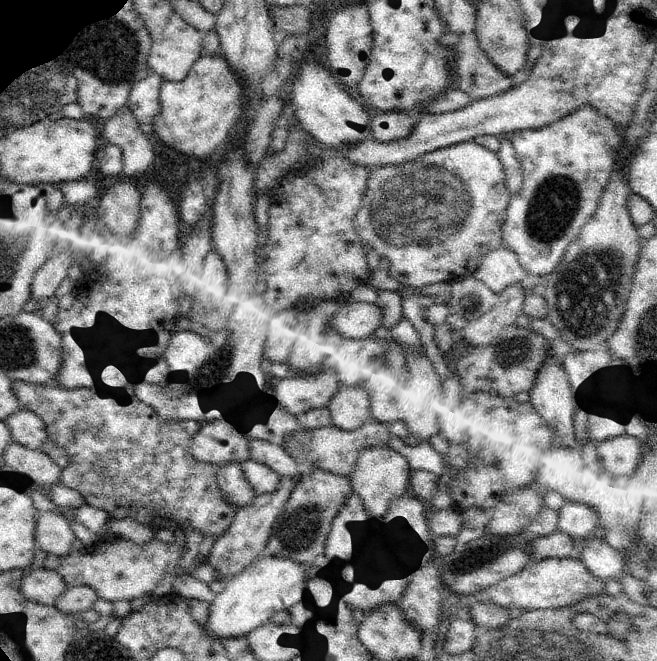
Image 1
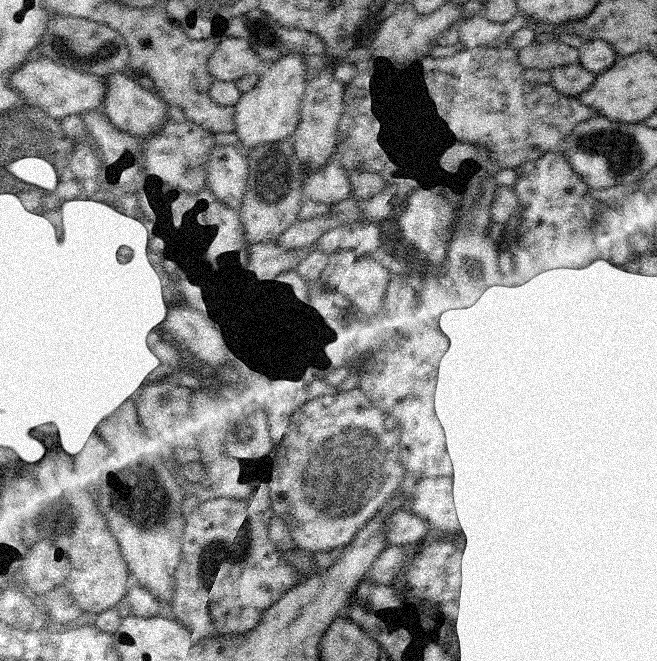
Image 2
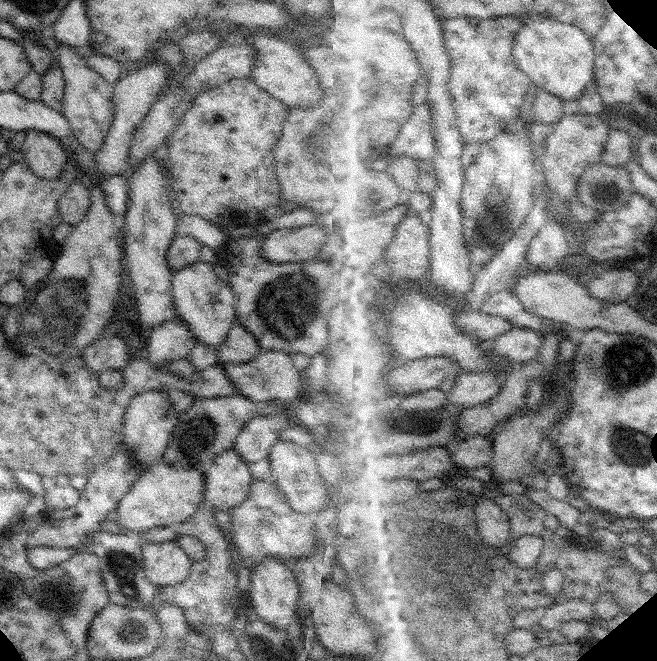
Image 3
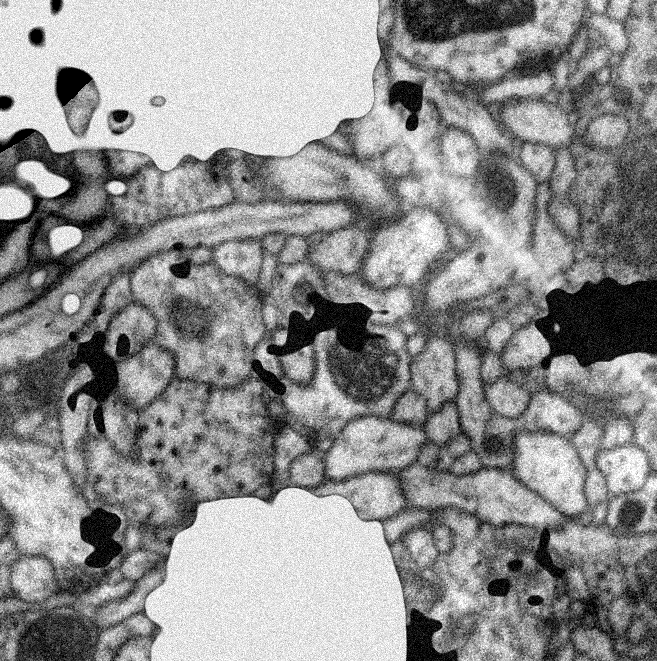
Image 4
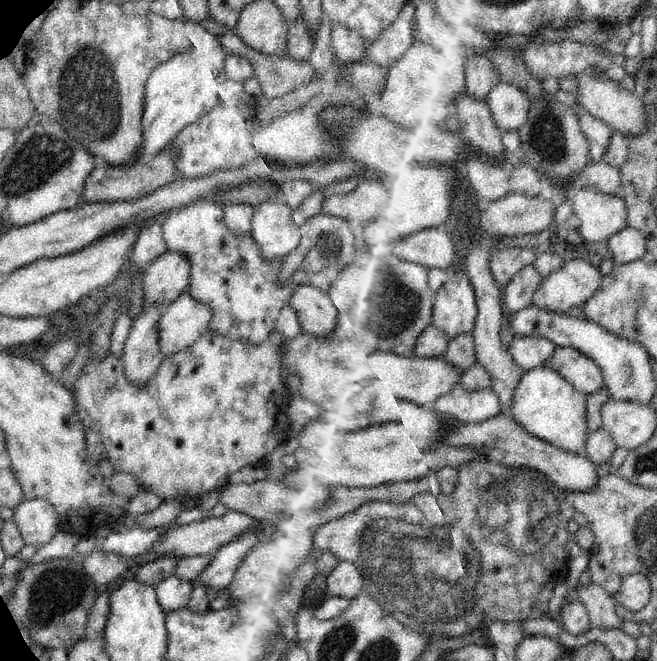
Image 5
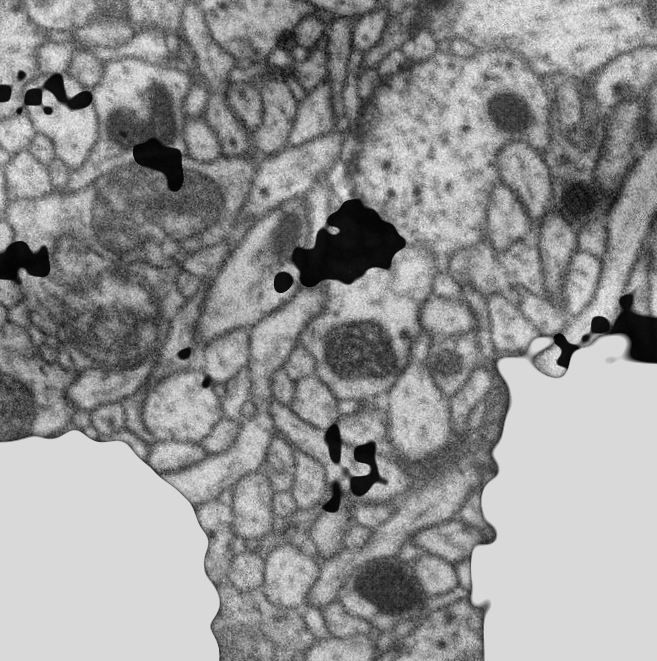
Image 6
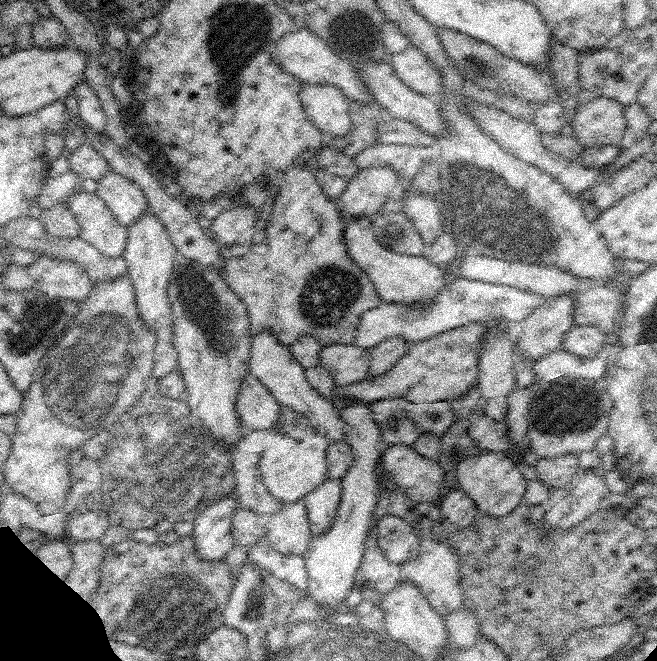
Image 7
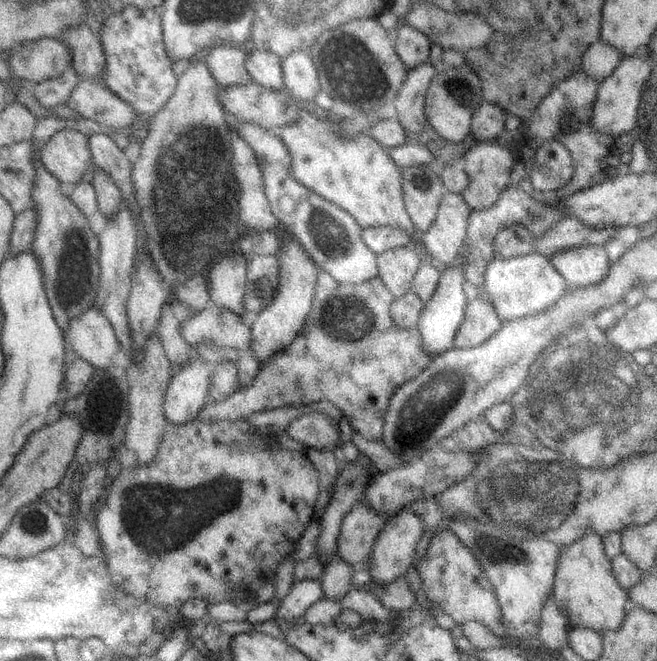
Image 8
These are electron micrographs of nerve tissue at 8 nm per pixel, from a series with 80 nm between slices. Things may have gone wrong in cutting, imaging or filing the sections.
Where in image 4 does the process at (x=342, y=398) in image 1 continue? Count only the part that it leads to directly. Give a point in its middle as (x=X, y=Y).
(x=410, y=407)

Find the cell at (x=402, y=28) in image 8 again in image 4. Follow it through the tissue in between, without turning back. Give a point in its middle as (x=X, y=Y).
(x=539, y=158)

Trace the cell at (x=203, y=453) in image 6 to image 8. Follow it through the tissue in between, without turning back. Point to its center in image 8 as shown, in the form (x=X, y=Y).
(x=567, y=232)

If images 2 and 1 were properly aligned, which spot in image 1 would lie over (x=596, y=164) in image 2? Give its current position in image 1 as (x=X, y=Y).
(x=49, y=347)

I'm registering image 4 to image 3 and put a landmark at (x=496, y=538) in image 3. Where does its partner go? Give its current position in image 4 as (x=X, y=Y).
(x=616, y=126)

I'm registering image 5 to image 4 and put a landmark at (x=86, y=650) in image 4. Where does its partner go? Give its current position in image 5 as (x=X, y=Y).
(x=89, y=600)

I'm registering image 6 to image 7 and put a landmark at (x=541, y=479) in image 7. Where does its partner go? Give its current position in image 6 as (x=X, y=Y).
(x=324, y=615)

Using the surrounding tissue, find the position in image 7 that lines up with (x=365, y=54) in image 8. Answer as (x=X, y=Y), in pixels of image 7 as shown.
(x=577, y=426)

